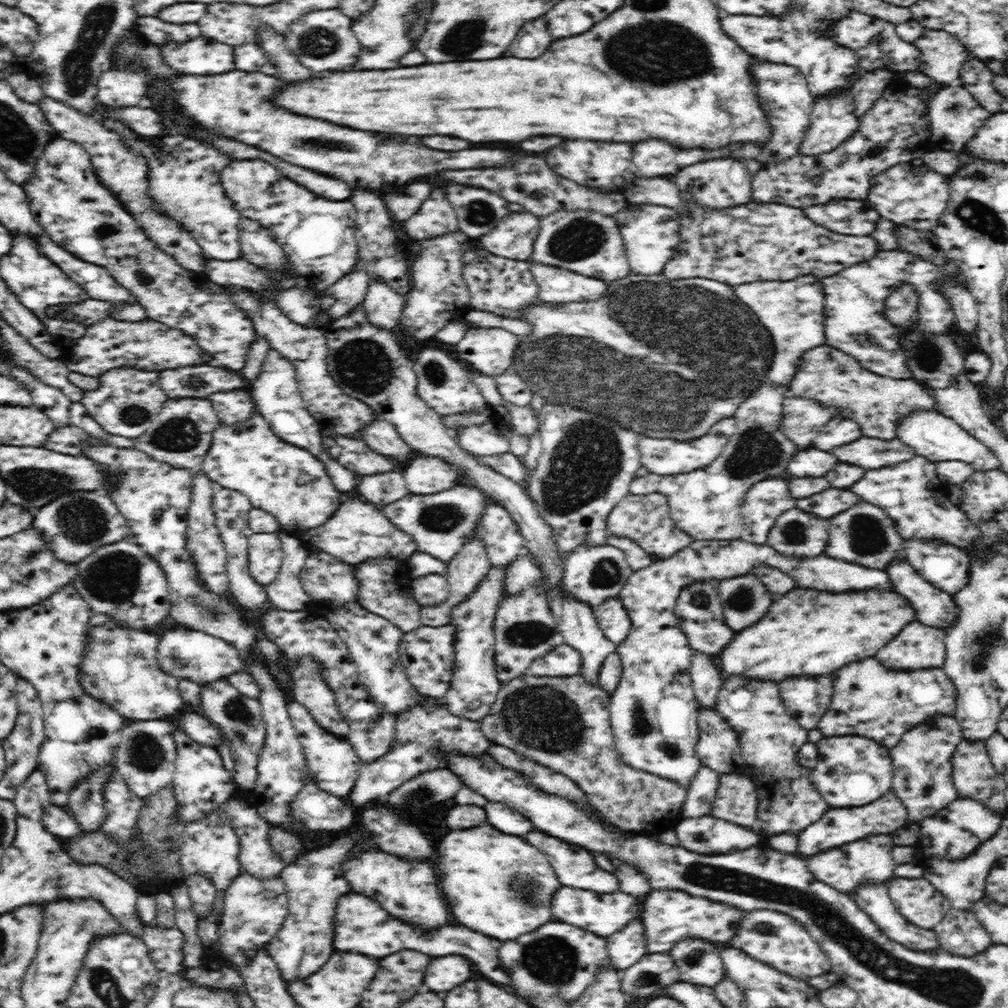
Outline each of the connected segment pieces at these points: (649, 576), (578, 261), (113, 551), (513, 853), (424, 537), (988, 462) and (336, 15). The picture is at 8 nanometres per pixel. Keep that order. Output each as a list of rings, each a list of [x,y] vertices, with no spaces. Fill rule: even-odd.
[[[741,538],[731,541],[692,541],[692,544],[680,550],[678,554],[669,556],[667,559],[654,560],[648,568],[634,571],[628,577],[618,596],[623,607],[627,609],[631,629],[624,642],[617,646],[616,652],[620,655],[623,670],[618,686],[611,693],[609,702],[615,747],[621,760],[629,767],[651,773],[665,780],[672,780],[672,783],[682,787],[691,786],[693,778],[698,775],[703,766],[695,751],[698,740],[698,712],[701,706],[695,697],[688,670],[694,650],[677,623],[674,606],[682,588],[692,582],[753,574],[753,569],[760,567],[760,564],[776,568],[796,580],[798,586],[812,588],[812,590],[814,588],[824,590],[824,592],[846,592],[846,590],[856,592],[856,590],[868,590],[868,588],[894,590],[892,582],[888,580],[886,572],[882,572],[882,570],[862,568],[862,566],[848,564],[842,560],[832,560],[828,556],[814,556],[812,560],[800,560],[778,552],[768,544],[752,544]]]
[[[559,210],[541,217],[538,236],[529,260],[560,267],[606,282],[628,275],[628,258],[622,250],[620,227],[614,217],[592,210]]]
[[[128,539],[120,540],[114,544],[106,544],[96,548],[92,554],[85,556],[77,564],[78,574],[73,580],[73,585],[78,589],[78,593],[90,605],[93,613],[106,613],[120,625],[130,630],[152,630],[156,628],[162,620],[168,618],[171,604],[169,588],[164,570],[156,559],[153,559],[136,542]]]
[[[492,826],[454,830],[444,836],[436,850],[438,870],[442,872],[440,886],[456,922],[462,926],[498,940],[514,940],[520,932],[532,932],[552,920],[550,900],[560,882],[546,856],[520,836],[496,832]],[[514,878],[524,880],[524,890],[534,892],[534,898],[520,900],[522,888],[514,888]]]
[[[453,486],[432,496],[408,494],[404,496],[404,500],[376,507],[380,508],[384,516],[388,516],[388,520],[391,520],[396,528],[415,540],[417,550],[448,563],[466,544],[468,536],[477,530],[482,512],[490,500],[485,493],[472,486]]]
[[[914,410],[910,416],[902,418],[897,429],[897,437],[905,445],[912,447],[917,455],[939,463],[942,461],[962,461],[971,464],[976,472],[1000,469],[1000,460],[981,440],[965,432],[953,418],[944,416],[938,410]]]
[[[337,8],[304,13],[304,16],[288,26],[288,34],[284,35],[285,44],[297,56],[300,64],[310,68],[312,72],[346,70],[356,64],[358,54],[362,52],[362,45],[358,42],[358,37],[352,34],[350,26],[351,18]]]

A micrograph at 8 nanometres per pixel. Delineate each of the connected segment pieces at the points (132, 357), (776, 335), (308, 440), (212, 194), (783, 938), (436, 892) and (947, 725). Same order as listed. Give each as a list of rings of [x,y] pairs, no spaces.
[[[108,318],[86,328],[86,334],[66,350],[66,364],[72,372],[95,377],[122,366],[160,373],[182,366],[206,365],[202,361],[202,352],[204,350],[190,336],[154,320],[147,318],[138,323],[118,322]]]
[[[801,276],[784,282],[758,281],[738,286],[736,294],[746,306],[752,308],[752,312],[772,334],[776,354],[773,354],[774,360],[770,372],[767,372],[767,380],[779,386],[790,387],[792,378],[798,372],[802,354],[826,342],[822,282],[816,276]]]
[[[270,349],[262,364],[260,374],[248,389],[255,403],[255,410],[268,421],[270,429],[276,433],[276,436],[316,455],[324,463],[332,483],[341,493],[357,488],[358,476],[354,474],[354,471],[342,466],[328,452],[323,450],[322,429],[300,396],[294,366],[280,352],[277,352],[276,349]]]
[[[102,118],[103,126],[117,132],[132,152],[146,158],[148,166],[147,196],[151,198],[151,208],[173,218],[184,230],[195,237],[203,255],[209,260],[236,260],[241,258],[239,243],[240,211],[228,198],[224,187],[220,186],[220,172],[230,164],[230,158],[218,150],[184,138],[164,135],[147,137],[136,134],[120,119]]]
[[[746,911],[736,938],[730,940],[730,946],[742,948],[742,951],[753,959],[802,981],[828,973],[830,970],[830,961],[807,929],[782,912]]]
[[[374,844],[366,852],[346,859],[341,869],[352,891],[376,899],[384,911],[401,922],[418,926],[422,931],[440,928],[448,922],[450,912],[430,861],[402,862],[398,856],[387,854]]]
[[[932,716],[905,732],[902,740],[889,749],[892,790],[908,809],[908,822],[921,822],[935,816],[959,798],[953,780],[952,758],[962,739],[962,727],[954,716]]]

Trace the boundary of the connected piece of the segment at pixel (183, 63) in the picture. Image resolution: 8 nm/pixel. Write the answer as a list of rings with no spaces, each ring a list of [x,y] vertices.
[[[204,37],[190,40],[186,44],[172,44],[162,48],[166,64],[180,74],[212,76],[230,72],[234,68],[234,48],[228,44],[218,44]]]

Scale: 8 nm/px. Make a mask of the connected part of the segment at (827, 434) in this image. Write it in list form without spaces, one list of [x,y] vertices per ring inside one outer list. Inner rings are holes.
[[[840,416],[834,417],[828,425],[816,436],[807,448],[817,448],[818,450],[834,450],[838,446],[844,446],[864,437],[860,431],[860,425],[855,420],[848,420]]]

